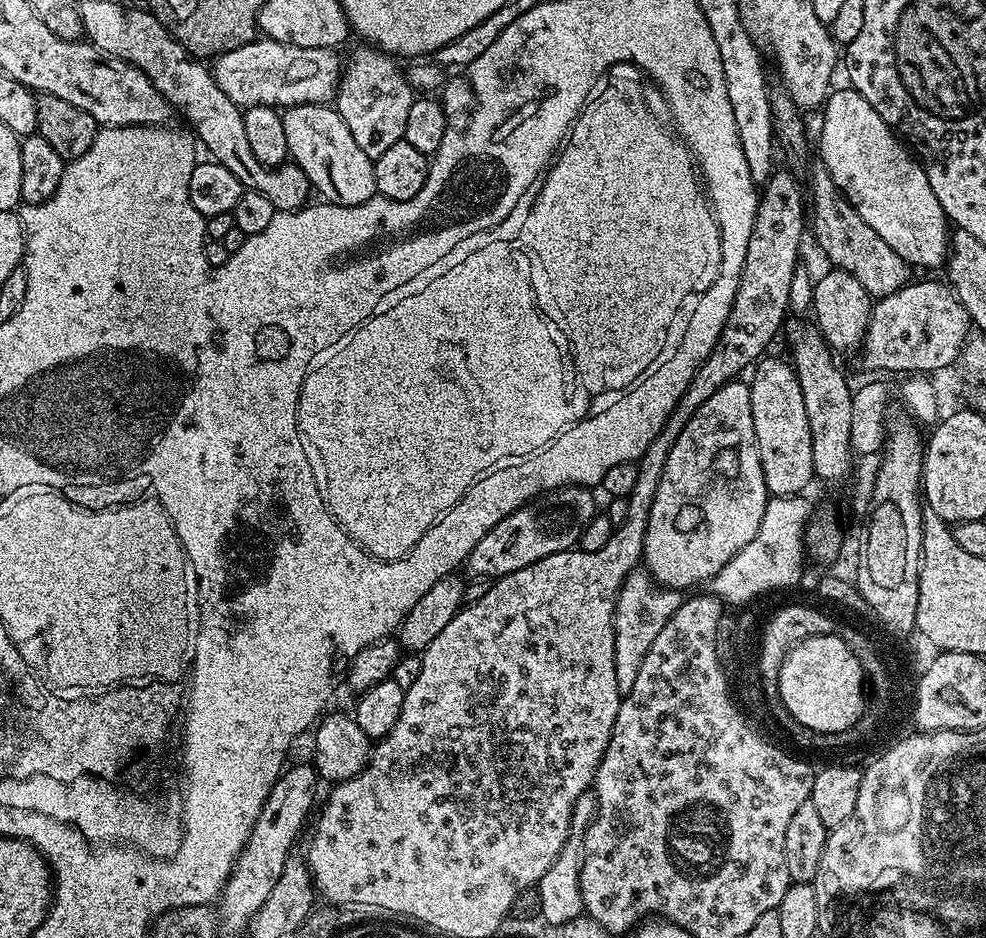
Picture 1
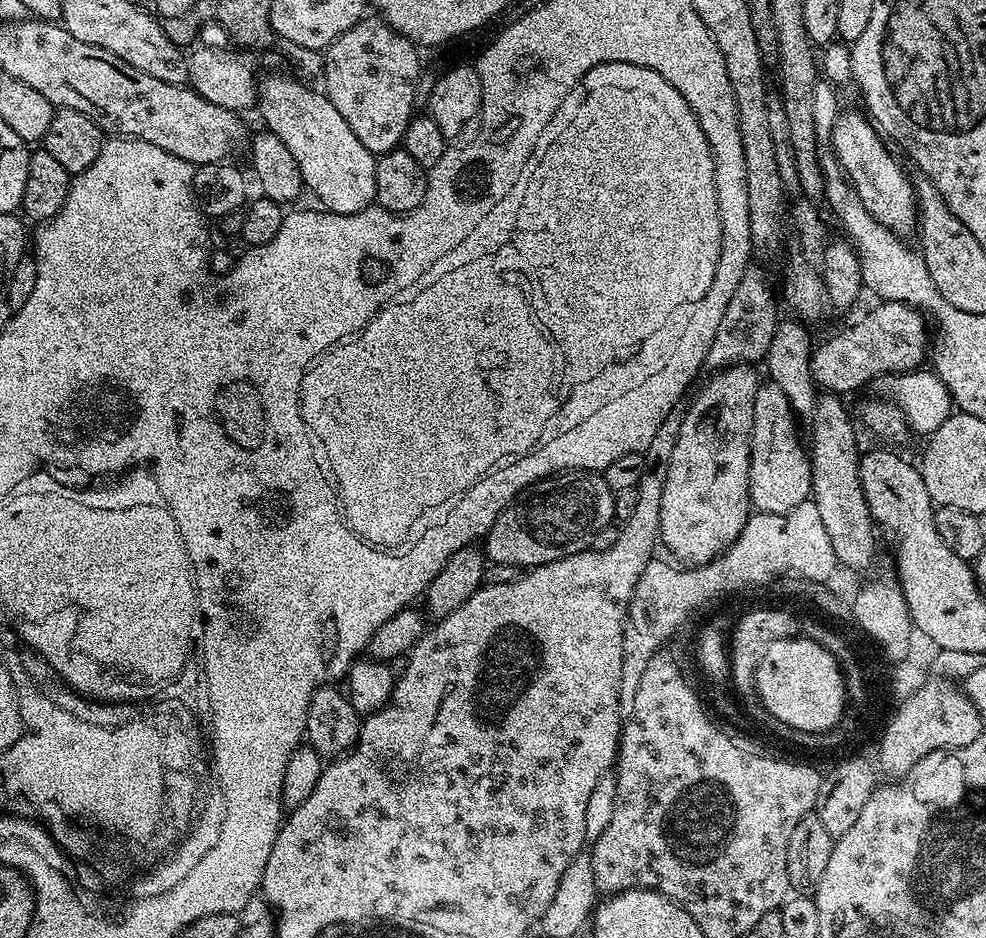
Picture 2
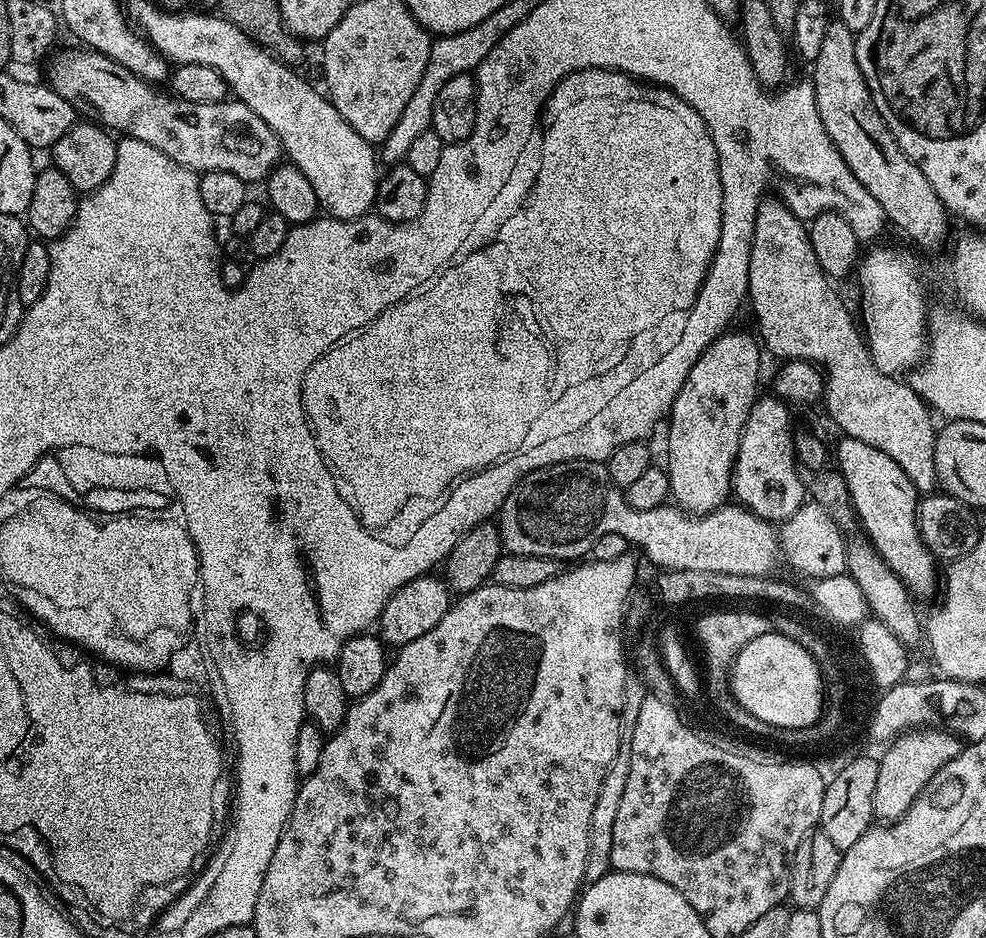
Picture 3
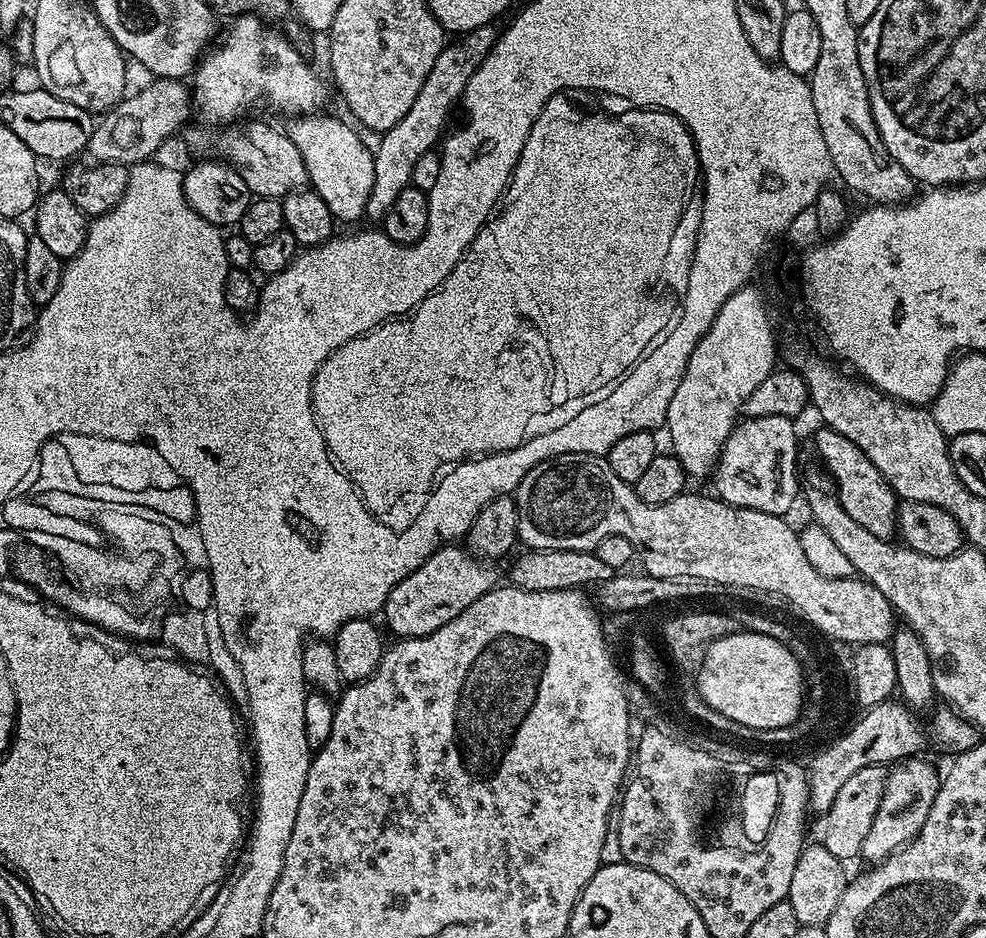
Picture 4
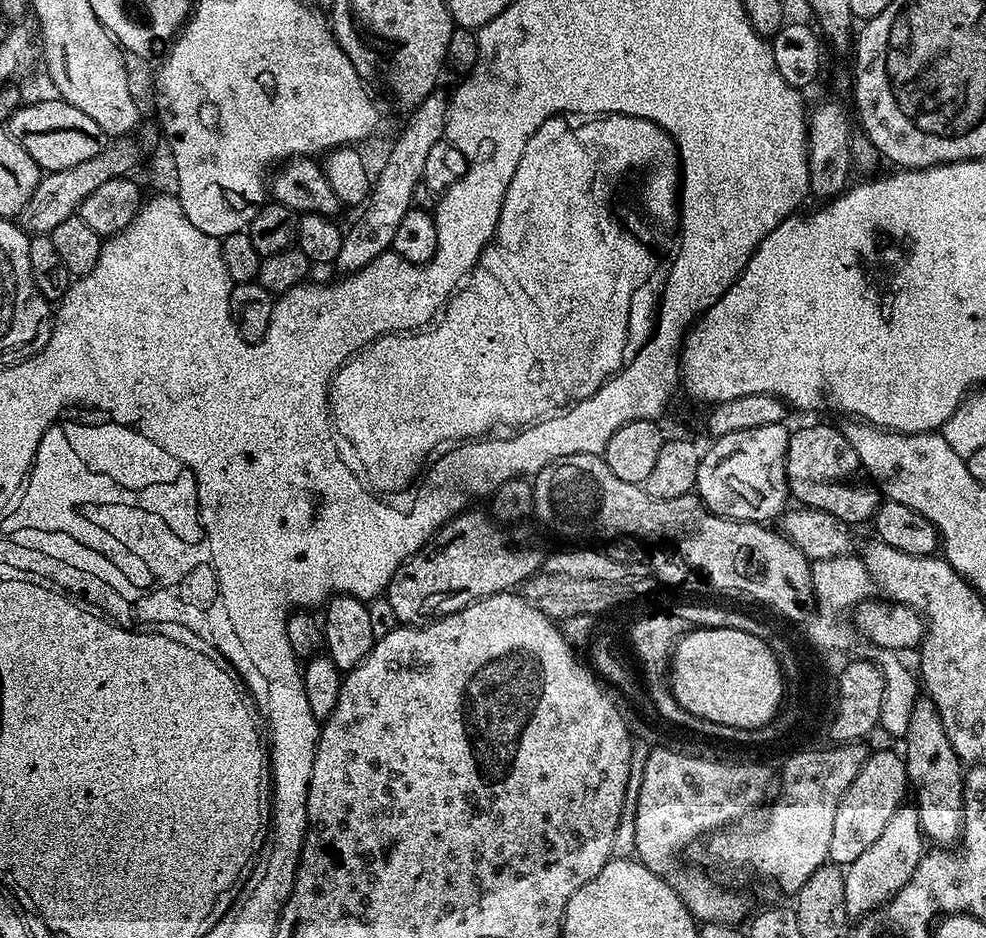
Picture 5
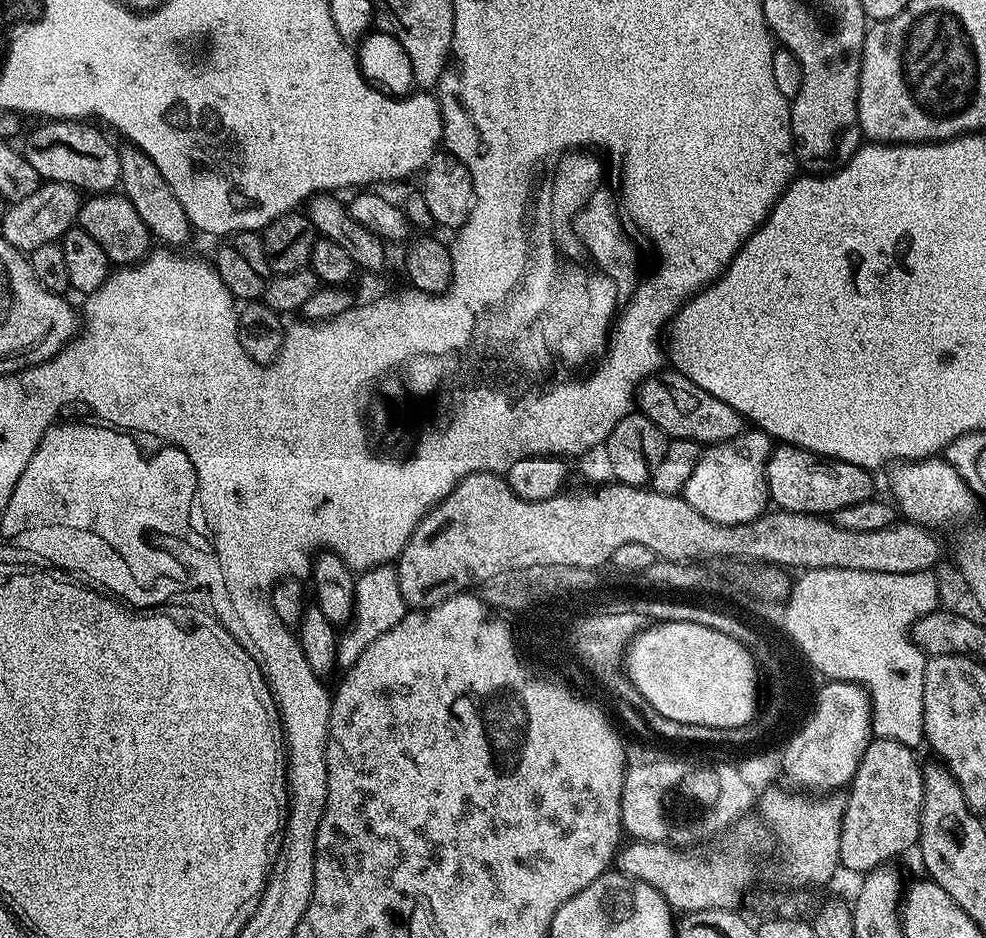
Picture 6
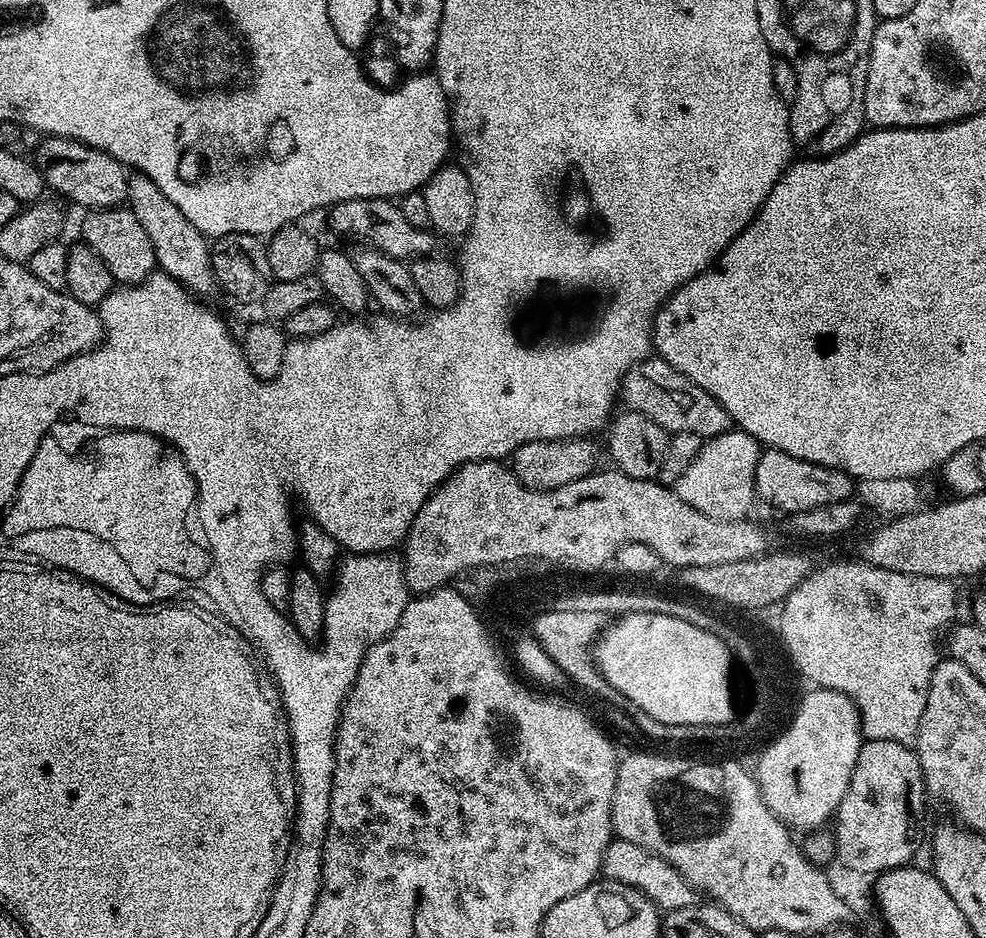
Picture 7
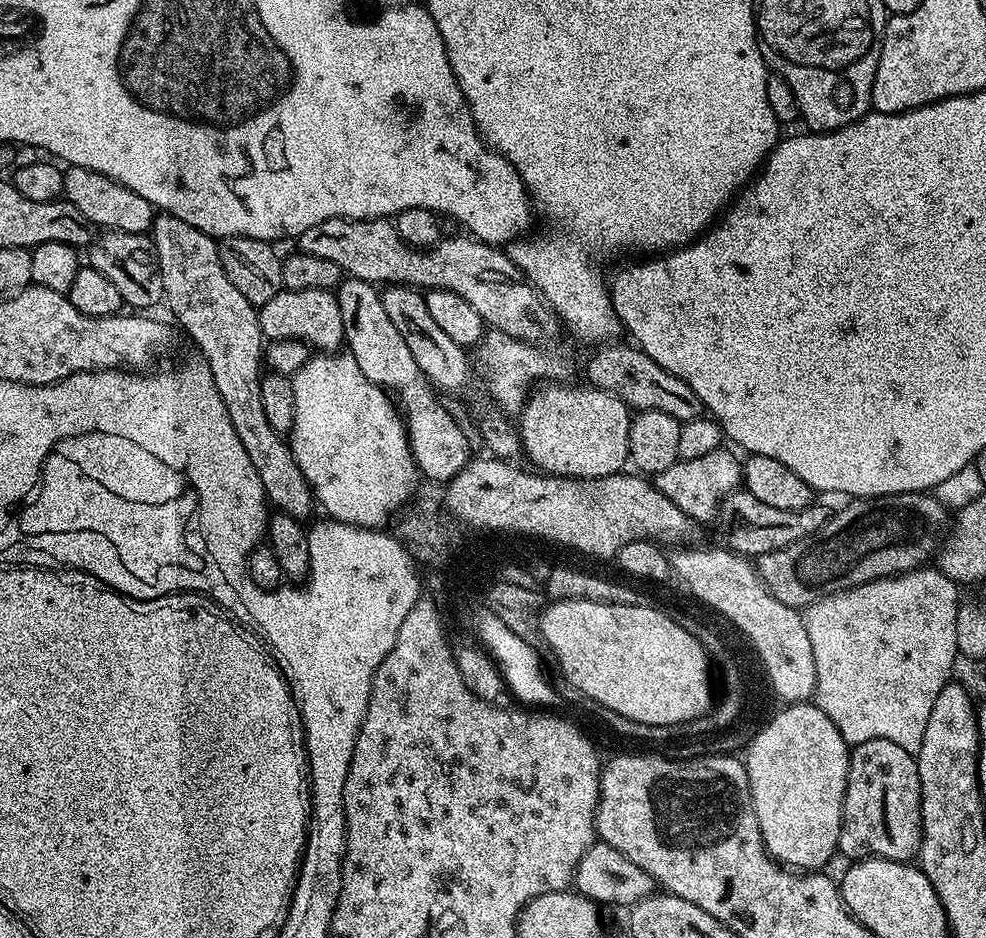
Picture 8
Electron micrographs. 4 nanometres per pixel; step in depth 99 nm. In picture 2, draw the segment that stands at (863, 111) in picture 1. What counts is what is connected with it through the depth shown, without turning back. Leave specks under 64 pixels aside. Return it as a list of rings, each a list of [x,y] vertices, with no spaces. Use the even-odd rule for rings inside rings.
[[[841,111],[832,123],[830,145],[836,151],[834,159],[847,176],[858,198],[862,198],[862,206],[866,206],[866,210],[870,210],[870,214],[874,214],[874,218],[882,226],[901,238],[907,237],[907,232],[911,228],[913,231],[918,224],[913,181],[910,176],[908,180],[907,174],[900,169],[899,162],[888,153],[889,145],[882,139],[875,123],[863,111],[860,112]]]

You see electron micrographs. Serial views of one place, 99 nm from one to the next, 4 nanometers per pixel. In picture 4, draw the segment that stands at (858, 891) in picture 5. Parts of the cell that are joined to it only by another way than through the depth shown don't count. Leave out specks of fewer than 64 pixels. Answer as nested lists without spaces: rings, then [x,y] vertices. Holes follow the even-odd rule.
[[[905,758],[889,771],[886,786],[882,790],[882,802],[878,802],[878,814],[874,814],[874,822],[870,822],[870,830],[860,847],[863,859],[879,862],[899,852],[909,844],[922,830],[922,822],[926,822],[926,814],[930,814],[930,806],[934,806],[934,798],[940,789],[941,773],[928,760]]]

